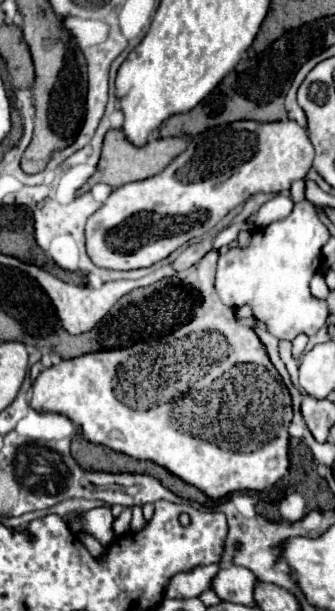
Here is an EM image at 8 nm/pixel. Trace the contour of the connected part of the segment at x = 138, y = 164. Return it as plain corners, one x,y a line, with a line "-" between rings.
108,130
104,136
104,148
102,158
98,162
96,174
92,176
94,182
106,182
112,188
118,188
120,184
128,184
134,180
144,180
148,176
154,176
156,172
162,172
182,150
186,148
184,138
150,138
144,146
134,146
122,130

